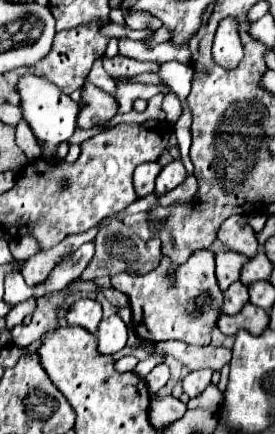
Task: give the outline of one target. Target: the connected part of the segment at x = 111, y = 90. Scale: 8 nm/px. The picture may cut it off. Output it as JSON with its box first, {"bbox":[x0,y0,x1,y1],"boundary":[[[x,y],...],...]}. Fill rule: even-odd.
{"bbox":[88,59,116,97],"boundary":[[[96,59],[96,63],[92,65],[92,71],[88,73],[88,81],[92,81],[96,87],[100,87],[102,91],[106,91],[108,95],[116,97],[116,83],[114,83],[114,79],[104,71],[100,59]]]}

